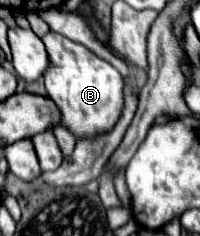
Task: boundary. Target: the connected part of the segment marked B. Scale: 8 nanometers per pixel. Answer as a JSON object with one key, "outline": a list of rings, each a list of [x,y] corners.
{"outline":[[[48,32],[42,36],[42,42],[50,58],[50,66],[44,72],[44,84],[48,96],[62,112],[62,126],[76,138],[108,132],[108,128],[112,128],[112,124],[120,118],[120,108],[124,106],[122,74],[106,60],[100,60],[86,46],[72,42],[62,34]]]}

